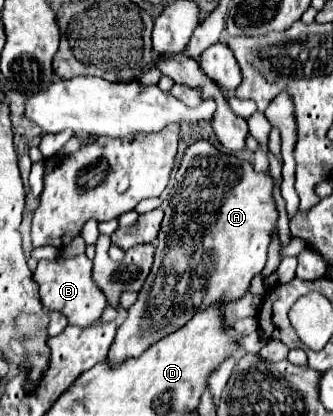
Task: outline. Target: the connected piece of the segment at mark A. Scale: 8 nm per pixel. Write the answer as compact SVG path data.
M198 140L184 150L176 184L168 194L164 220L156 238L152 270L138 294L136 304L128 310L126 320L116 332L108 352L110 362L122 362L128 356L140 356L150 344L186 324L196 310L204 310L214 302L232 302L248 292L250 280L266 266L268 246L276 230L278 208L274 200L274 178L268 170L256 172L248 160L224 154L208 140Z

